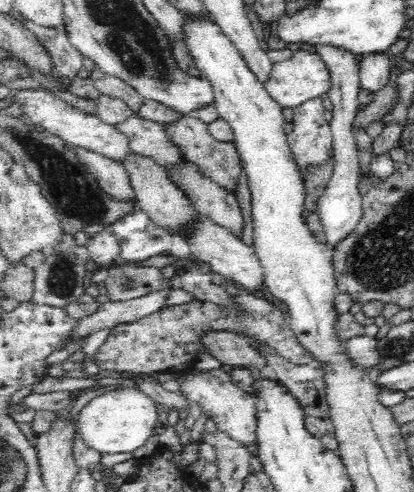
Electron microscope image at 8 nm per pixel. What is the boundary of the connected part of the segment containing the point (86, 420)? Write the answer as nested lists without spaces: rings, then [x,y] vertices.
[[[132,383],[128,386],[106,391],[87,403],[78,415],[77,433],[84,443],[100,454],[118,455],[140,449],[153,435],[158,415],[157,401],[146,395]]]

